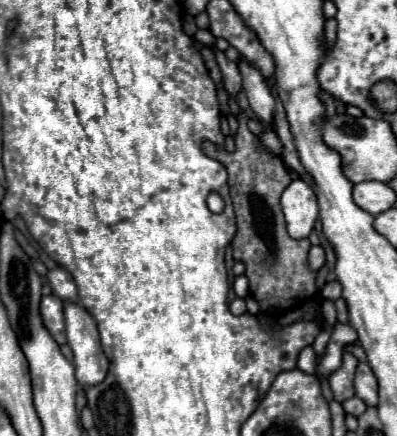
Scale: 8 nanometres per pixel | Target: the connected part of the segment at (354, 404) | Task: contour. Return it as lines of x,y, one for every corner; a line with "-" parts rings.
352,397
352,399
346,399
344,403
342,403
342,407
344,407
344,411
346,413
350,413
350,415
362,415
364,411
366,411
366,403
360,399
360,397

